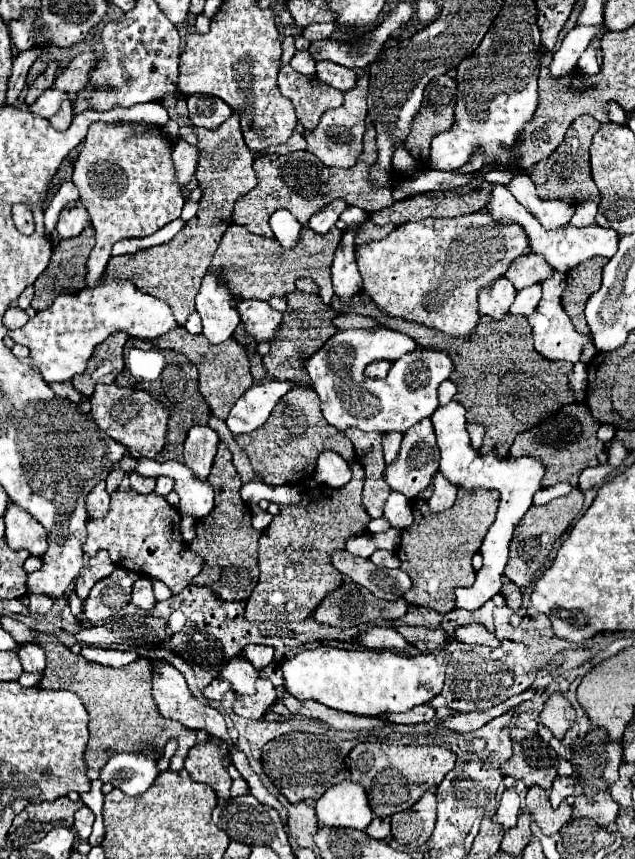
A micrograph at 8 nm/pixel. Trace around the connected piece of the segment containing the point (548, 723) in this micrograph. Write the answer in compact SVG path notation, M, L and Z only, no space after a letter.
M553 693L547 703L545 709L539 715L541 723L545 727L551 729L551 733L557 739L563 739L565 731L575 723L575 709L571 705L571 701L563 695L563 693Z

